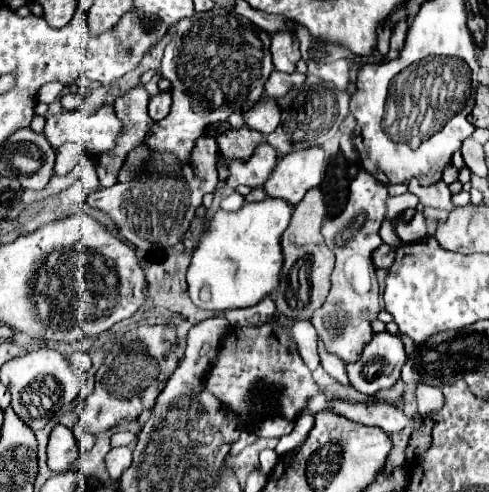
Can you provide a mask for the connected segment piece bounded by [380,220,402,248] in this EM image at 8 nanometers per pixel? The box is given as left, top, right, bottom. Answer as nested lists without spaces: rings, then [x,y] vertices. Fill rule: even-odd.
[[[384,222],[382,224],[382,228],[380,228],[380,236],[382,236],[382,240],[388,244],[388,246],[394,246],[394,248],[398,248],[402,242],[400,242],[400,238],[396,236],[396,232],[394,232],[394,226],[392,226],[392,222]]]

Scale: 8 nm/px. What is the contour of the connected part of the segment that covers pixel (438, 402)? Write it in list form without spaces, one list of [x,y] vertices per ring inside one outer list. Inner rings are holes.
[[[418,384],[418,388],[416,388],[416,402],[418,402],[418,414],[430,416],[432,412],[442,408],[444,396],[442,396],[442,390],[436,388],[436,386]]]

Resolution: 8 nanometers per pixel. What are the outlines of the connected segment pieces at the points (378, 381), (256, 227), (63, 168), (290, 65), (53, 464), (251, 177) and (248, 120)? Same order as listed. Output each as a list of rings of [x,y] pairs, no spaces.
[[[380,332],[380,334],[374,334],[374,338],[370,340],[370,344],[364,348],[362,356],[356,362],[346,364],[346,370],[348,370],[348,378],[350,378],[352,386],[358,392],[374,396],[378,390],[390,388],[394,382],[400,380],[400,368],[404,362],[406,362],[406,354],[404,354],[402,340],[394,334]]]
[[[264,198],[262,202],[246,202],[236,212],[218,210],[210,220],[194,248],[190,272],[188,272],[188,294],[198,308],[212,312],[226,312],[234,308],[246,308],[260,302],[264,296],[278,288],[276,278],[280,278],[280,268],[284,262],[280,238],[288,228],[292,218],[292,206],[280,198]]]
[[[74,142],[62,144],[62,146],[56,150],[54,172],[56,172],[58,176],[68,174],[68,172],[82,160],[82,156],[86,156],[86,150],[82,150],[80,144],[74,144]]]
[[[276,32],[272,36],[272,62],[274,68],[280,72],[294,72],[296,70],[296,62],[300,60],[300,50],[298,50],[298,40],[294,34],[290,32]]]
[[[56,424],[52,428],[46,454],[48,454],[48,468],[54,474],[64,472],[64,470],[70,470],[72,464],[76,462],[76,458],[80,456],[80,450],[76,446],[76,440],[74,440],[72,430],[68,430],[62,424]]]
[[[262,142],[256,146],[256,150],[248,162],[236,162],[236,160],[228,162],[230,176],[228,176],[226,184],[230,188],[236,188],[240,184],[246,184],[250,188],[258,188],[268,180],[276,162],[278,162],[276,150],[268,142]]]
[[[262,96],[254,108],[244,112],[244,124],[256,132],[270,134],[280,124],[280,108],[276,100]]]

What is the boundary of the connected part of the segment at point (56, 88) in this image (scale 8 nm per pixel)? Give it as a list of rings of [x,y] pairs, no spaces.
[[[50,82],[50,84],[46,84],[46,86],[40,88],[40,92],[38,92],[38,100],[50,104],[50,102],[54,102],[56,98],[60,98],[62,90],[64,90],[64,86],[62,86],[60,82]]]

